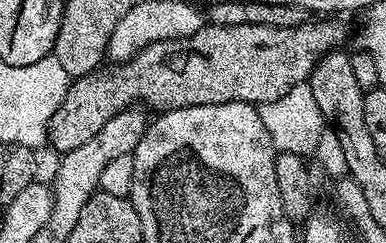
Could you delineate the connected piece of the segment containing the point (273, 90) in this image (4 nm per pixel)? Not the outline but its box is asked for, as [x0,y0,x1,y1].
[48,16,348,155]

